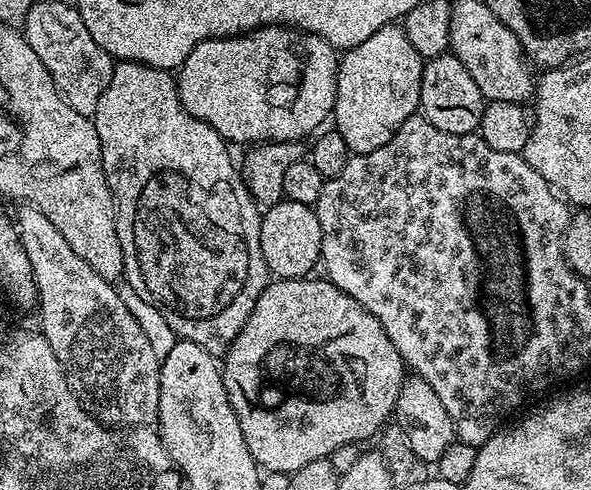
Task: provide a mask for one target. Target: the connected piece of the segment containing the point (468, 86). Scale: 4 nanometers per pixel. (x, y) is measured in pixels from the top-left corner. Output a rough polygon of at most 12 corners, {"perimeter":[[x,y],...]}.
{"perimeter":[[452,52],[428,59],[420,113],[443,132],[480,131],[487,105]]}

